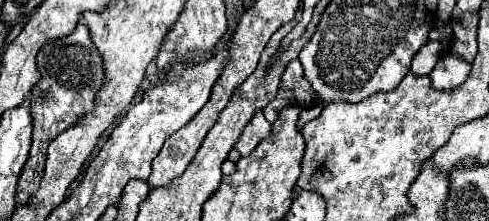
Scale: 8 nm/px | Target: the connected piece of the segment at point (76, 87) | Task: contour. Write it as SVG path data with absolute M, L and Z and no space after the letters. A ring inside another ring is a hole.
M77 23L77 29L65 37L53 39L43 45L37 53L37 69L41 73L39 81L31 89L31 115L33 115L33 145L29 151L29 159L21 171L17 183L17 201L25 205L29 197L39 189L43 171L45 171L45 153L49 141L53 141L59 133L81 121L83 113L93 109L93 95L101 89L105 81L103 61L97 53L89 29L83 23Z

